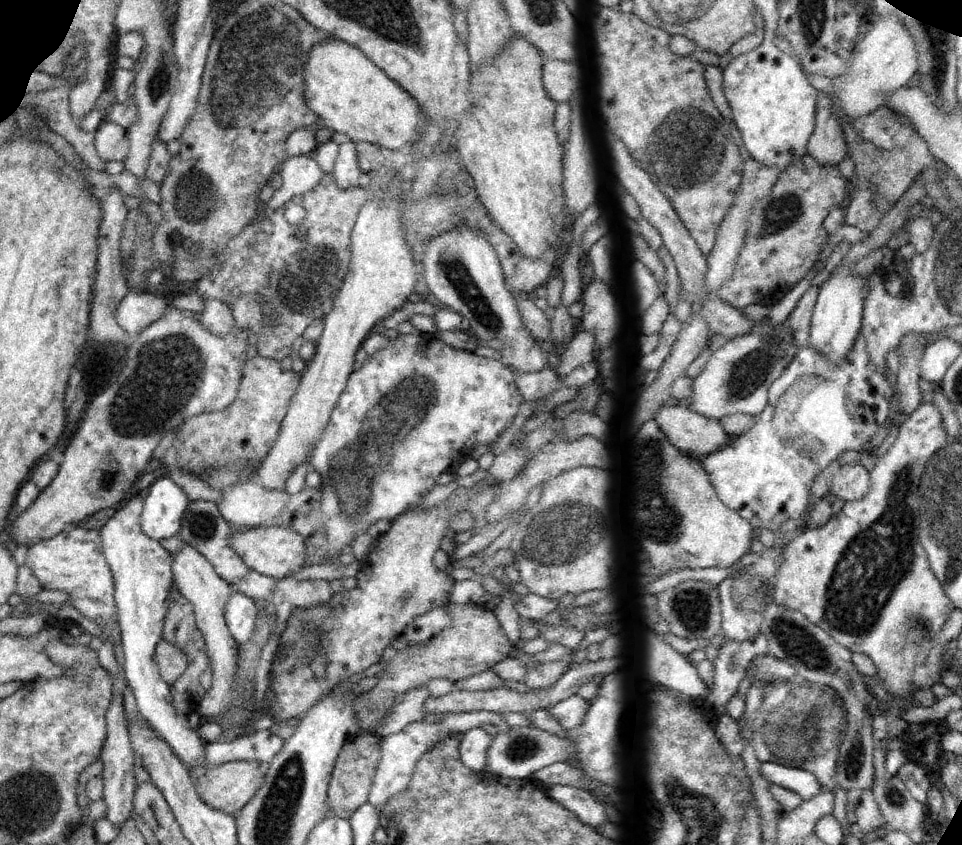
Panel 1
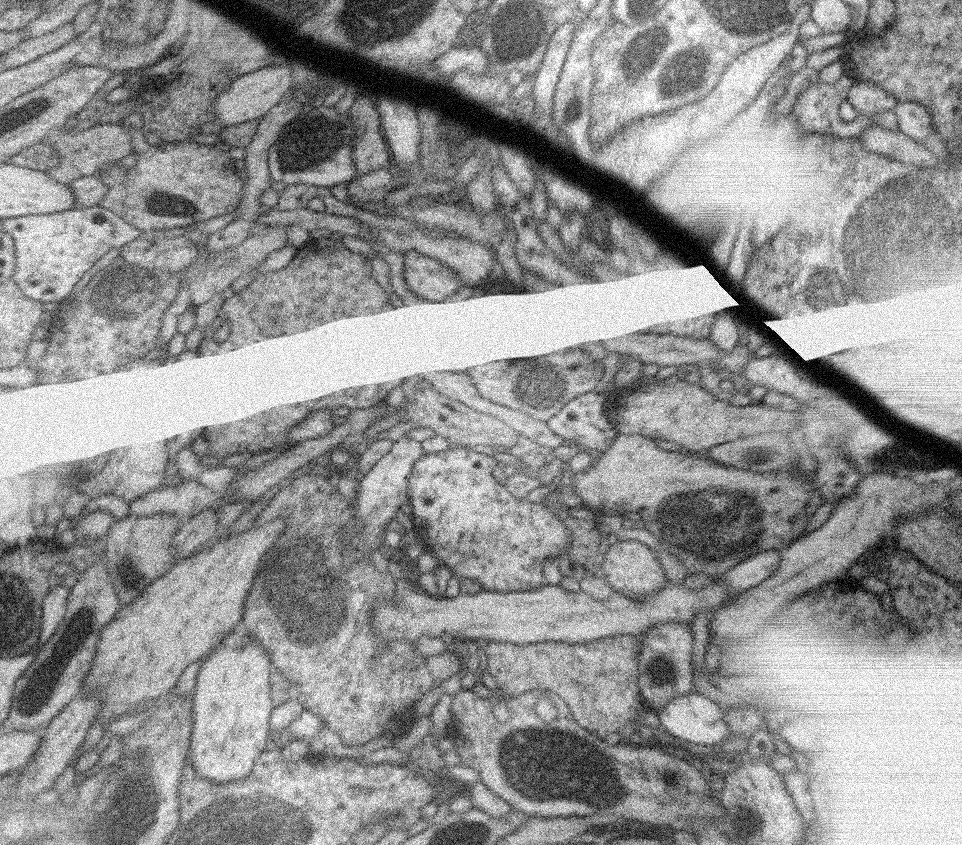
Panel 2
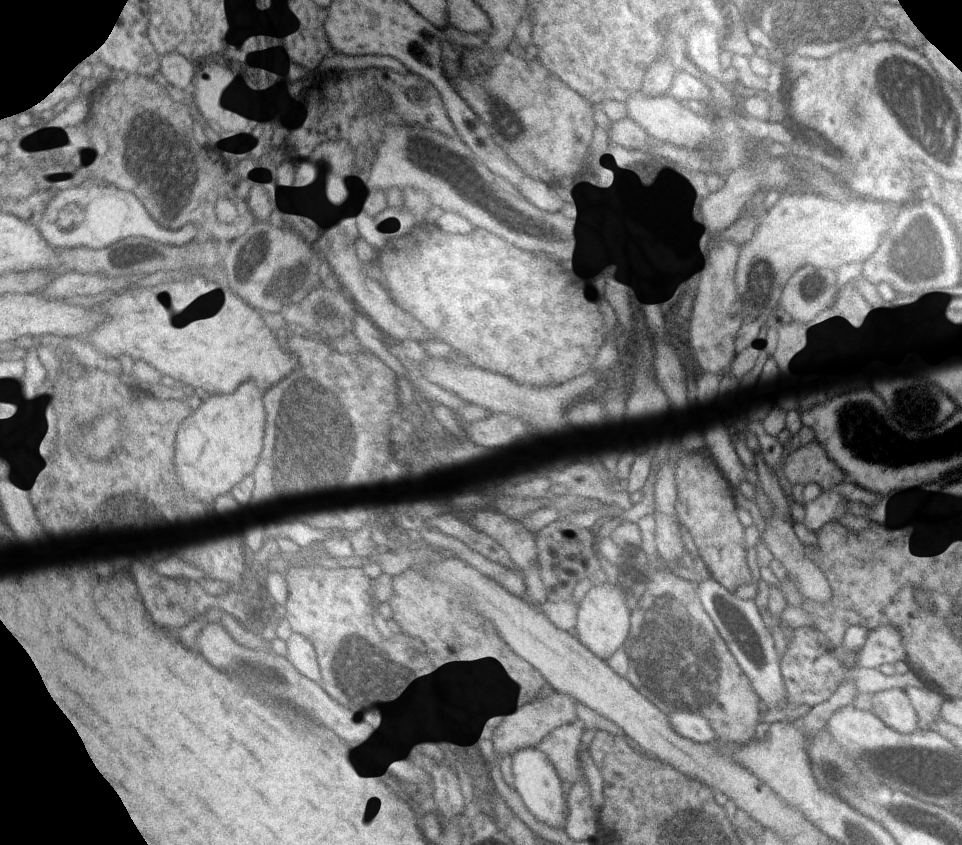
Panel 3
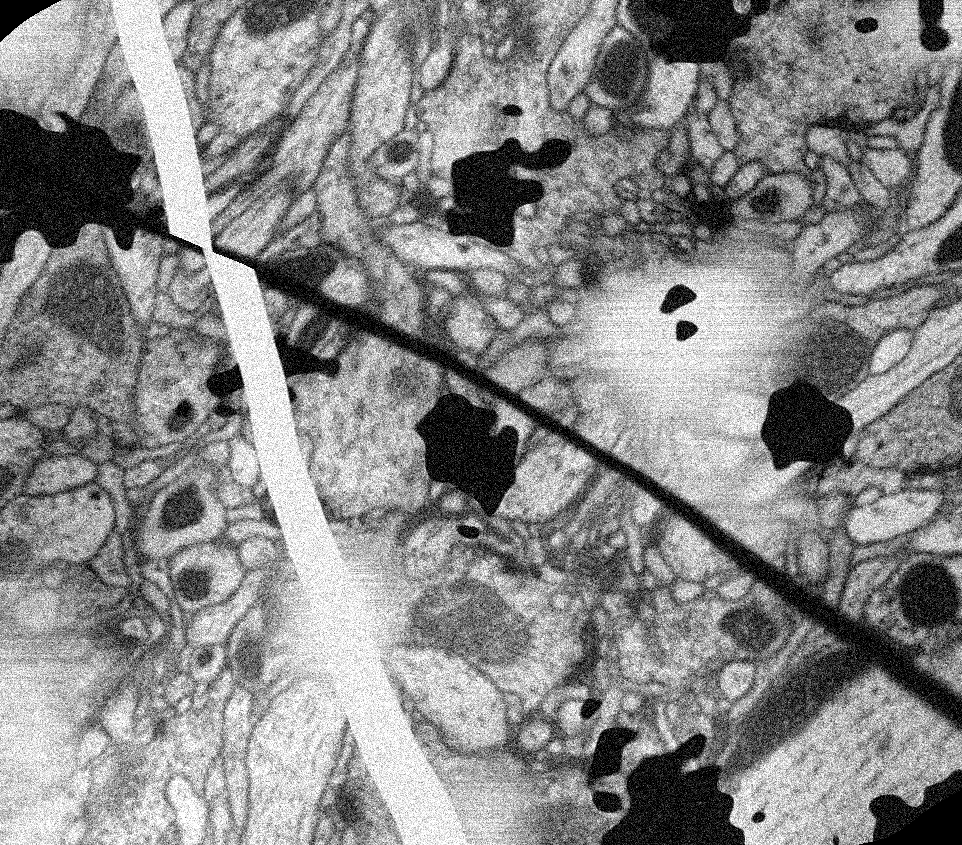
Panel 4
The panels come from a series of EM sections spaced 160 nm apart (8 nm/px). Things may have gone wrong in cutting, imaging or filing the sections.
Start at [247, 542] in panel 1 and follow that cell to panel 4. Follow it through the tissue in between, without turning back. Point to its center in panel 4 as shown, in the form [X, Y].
[747, 416]

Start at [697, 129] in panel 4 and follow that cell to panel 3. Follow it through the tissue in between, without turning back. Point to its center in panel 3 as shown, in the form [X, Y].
[827, 506]

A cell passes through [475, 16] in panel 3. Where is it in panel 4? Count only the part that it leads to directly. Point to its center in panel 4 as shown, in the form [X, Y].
[83, 428]

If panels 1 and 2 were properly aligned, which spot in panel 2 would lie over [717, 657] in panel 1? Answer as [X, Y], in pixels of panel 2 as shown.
[516, 79]

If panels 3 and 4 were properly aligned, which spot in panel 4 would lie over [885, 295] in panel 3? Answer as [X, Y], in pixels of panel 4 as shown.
[432, 80]

